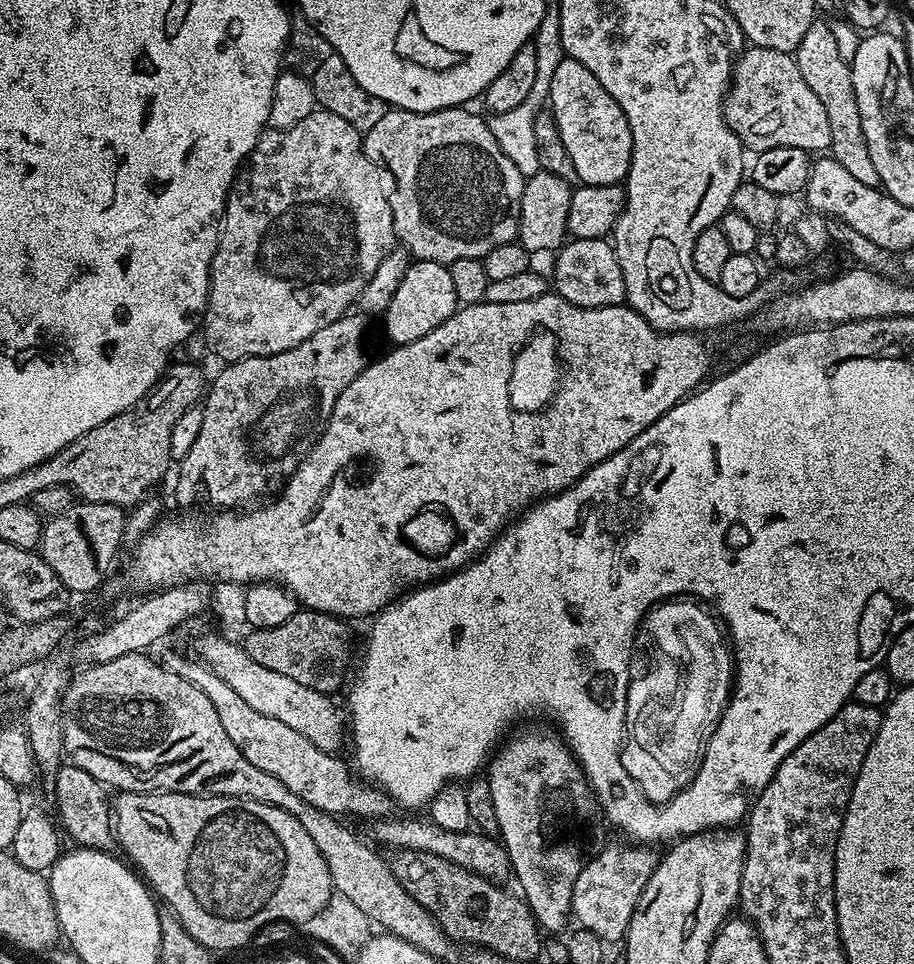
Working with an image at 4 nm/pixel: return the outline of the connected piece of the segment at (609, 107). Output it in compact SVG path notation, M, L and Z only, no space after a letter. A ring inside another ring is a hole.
M567 58L558 62L554 82L550 82L547 103L556 120L558 134L562 134L562 142L574 162L576 180L581 185L606 186L627 181L632 135L626 114L622 114L618 102L606 94L602 82L598 82L598 78L594 78L594 74L586 70L582 62Z

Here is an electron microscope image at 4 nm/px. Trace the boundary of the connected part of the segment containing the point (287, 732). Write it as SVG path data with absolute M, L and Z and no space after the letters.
M168 652L162 657L162 663L165 670L178 674L178 678L186 678L186 682L194 682L194 686L198 686L198 690L202 690L202 694L210 698L218 719L222 721L222 726L230 737L230 742L234 742L234 746L242 750L242 758L246 758L246 762L254 762L258 770L274 774L274 778L281 779L303 801L323 812L335 816L354 814L368 818L367 820L377 820L391 815L392 799L387 792L357 778L349 765L340 760L341 757L318 750L308 738L304 738L290 726L278 722L278 718L266 718L266 714L258 714L258 710L246 706L242 697L232 687L226 686L226 682L218 678L218 674L211 672L199 659L191 659L187 660L176 652Z

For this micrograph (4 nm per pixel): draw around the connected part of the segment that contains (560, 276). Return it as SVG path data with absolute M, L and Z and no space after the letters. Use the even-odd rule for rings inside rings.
M569 239L555 253L556 265L552 268L555 295L574 302L583 308L601 308L624 304L626 282L622 278L622 266L618 266L615 247L607 239L574 240ZM556 279L556 284L555 280Z

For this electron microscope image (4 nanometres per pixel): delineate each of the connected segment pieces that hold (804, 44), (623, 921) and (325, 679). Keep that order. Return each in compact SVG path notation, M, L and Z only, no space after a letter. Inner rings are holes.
M817 18L810 30L806 30L802 42L798 42L796 51L798 74L802 74L802 82L810 86L822 102L826 110L826 118L830 121L830 156L838 162L862 186L871 188L879 185L878 170L874 170L874 162L870 158L870 146L866 146L866 134L862 134L862 114L858 114L858 102L854 98L854 82L852 70L846 56L840 53L840 44L823 19Z
M623 842L624 844L608 844L596 857L584 865L584 869L578 874L578 878L572 887L572 916L580 923L579 927L586 932L592 932L600 940L621 940L628 934L628 923L638 906L638 898L650 882L650 874L654 874L658 863L658 856L651 847L637 846L632 842Z
M297 610L282 626L254 628L242 640L242 647L254 662L266 666L266 670L275 670L277 674L286 674L286 678L294 678L294 682L302 682L302 686L310 686L325 694L336 694L344 675L348 672L348 632L344 629L343 619L327 616L325 612Z

